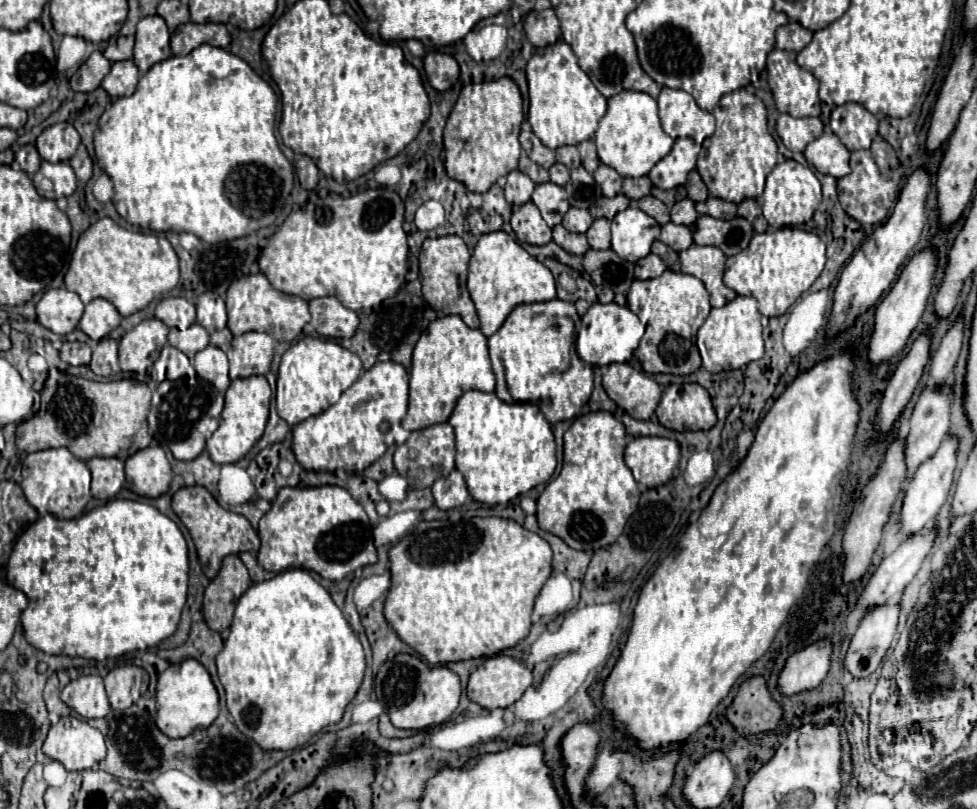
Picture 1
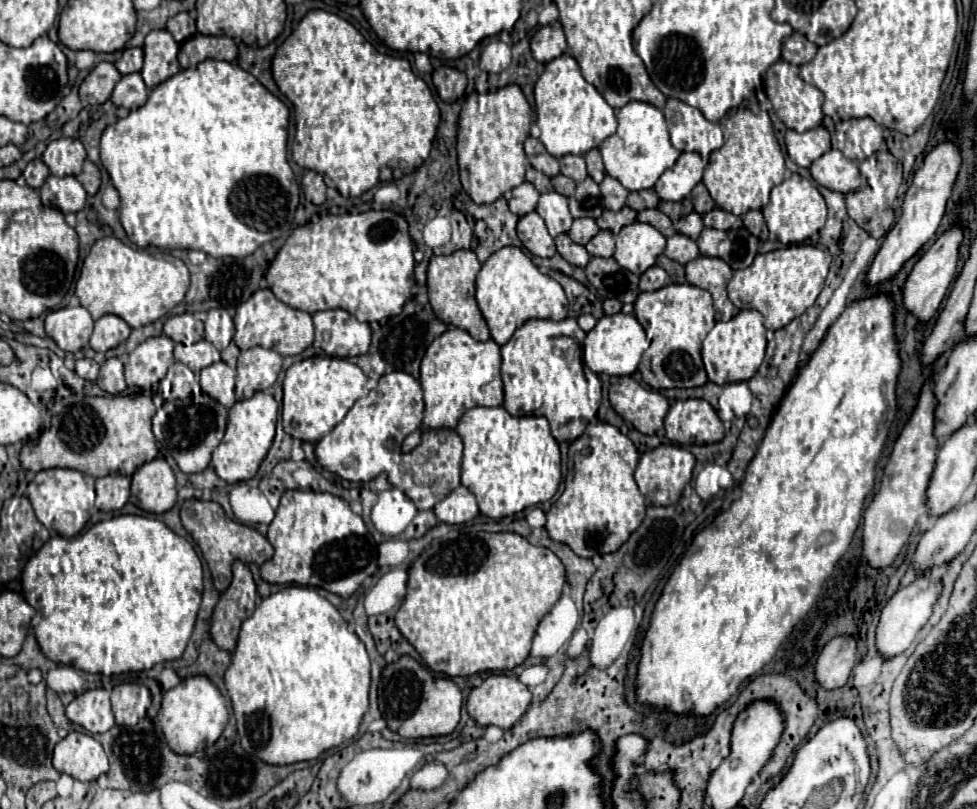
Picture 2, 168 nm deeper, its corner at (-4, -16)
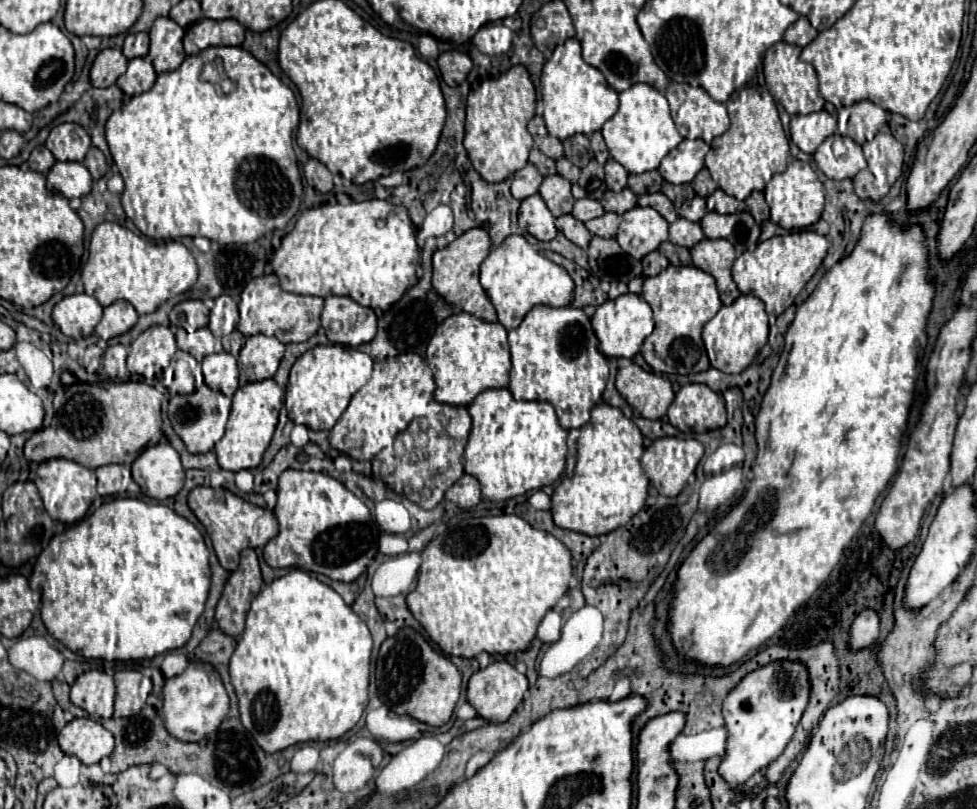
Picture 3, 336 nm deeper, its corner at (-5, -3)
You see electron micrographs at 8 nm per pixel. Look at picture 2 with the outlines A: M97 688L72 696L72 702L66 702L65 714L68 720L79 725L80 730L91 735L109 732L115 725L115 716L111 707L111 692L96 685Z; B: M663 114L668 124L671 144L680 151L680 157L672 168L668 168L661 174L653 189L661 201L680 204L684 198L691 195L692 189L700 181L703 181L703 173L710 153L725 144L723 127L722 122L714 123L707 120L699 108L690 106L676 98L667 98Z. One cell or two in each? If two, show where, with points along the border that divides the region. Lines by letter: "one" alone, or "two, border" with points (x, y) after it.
A: one
B: two, border (680, 153), (682, 151), (695, 151), (705, 162)

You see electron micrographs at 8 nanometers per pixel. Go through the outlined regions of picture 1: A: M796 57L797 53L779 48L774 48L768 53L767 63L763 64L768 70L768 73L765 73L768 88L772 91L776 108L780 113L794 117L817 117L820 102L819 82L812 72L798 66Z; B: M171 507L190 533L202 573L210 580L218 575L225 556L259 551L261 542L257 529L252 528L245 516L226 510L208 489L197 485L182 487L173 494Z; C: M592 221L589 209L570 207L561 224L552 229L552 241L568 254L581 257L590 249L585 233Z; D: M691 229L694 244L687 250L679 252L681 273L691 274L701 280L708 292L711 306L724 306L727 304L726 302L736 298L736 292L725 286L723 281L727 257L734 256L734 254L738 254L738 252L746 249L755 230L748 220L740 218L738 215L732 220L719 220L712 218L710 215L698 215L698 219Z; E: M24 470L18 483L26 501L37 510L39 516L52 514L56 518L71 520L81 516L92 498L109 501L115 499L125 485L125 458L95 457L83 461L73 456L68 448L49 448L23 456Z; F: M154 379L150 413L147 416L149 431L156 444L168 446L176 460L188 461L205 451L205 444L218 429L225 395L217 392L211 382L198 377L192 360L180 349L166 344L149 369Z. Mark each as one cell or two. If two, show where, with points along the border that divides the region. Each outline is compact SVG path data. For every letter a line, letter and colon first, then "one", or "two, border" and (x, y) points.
A: one
B: one
C: two, border (560, 224), (569, 231), (584, 234)
D: two, border (694, 243), (715, 245), (727, 256)
E: two, border (85, 461), (91, 474), (90, 494), (93, 497)
F: two, border (197, 376), (186, 375), (182, 379), (164, 379), (155, 384)

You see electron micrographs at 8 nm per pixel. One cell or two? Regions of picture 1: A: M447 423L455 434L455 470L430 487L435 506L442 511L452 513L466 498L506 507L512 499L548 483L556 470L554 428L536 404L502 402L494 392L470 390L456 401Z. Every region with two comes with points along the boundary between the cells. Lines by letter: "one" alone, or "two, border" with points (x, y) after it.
A: two, border (455, 469), (461, 473), (470, 499)

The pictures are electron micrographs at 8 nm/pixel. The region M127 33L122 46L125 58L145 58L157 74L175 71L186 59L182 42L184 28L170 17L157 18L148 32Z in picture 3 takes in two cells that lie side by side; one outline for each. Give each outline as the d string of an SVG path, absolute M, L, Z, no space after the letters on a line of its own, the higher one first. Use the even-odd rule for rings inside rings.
M170 17L157 18L151 30L149 50L145 60L153 64L157 74L175 71L186 59L182 39L184 28Z
M127 32L125 43L122 46L123 55L127 60L144 58L147 56L150 44L148 32L130 33Z

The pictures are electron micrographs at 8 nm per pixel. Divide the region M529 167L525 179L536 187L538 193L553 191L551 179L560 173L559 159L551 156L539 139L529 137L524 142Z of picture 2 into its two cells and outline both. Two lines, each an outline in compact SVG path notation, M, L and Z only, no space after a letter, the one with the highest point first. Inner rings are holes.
M529 137L524 142L529 165L552 179L560 173L559 159L551 156L539 139Z
M531 165L526 169L525 179L536 187L538 193L545 193L553 191L551 178L542 174L542 172L536 170Z

